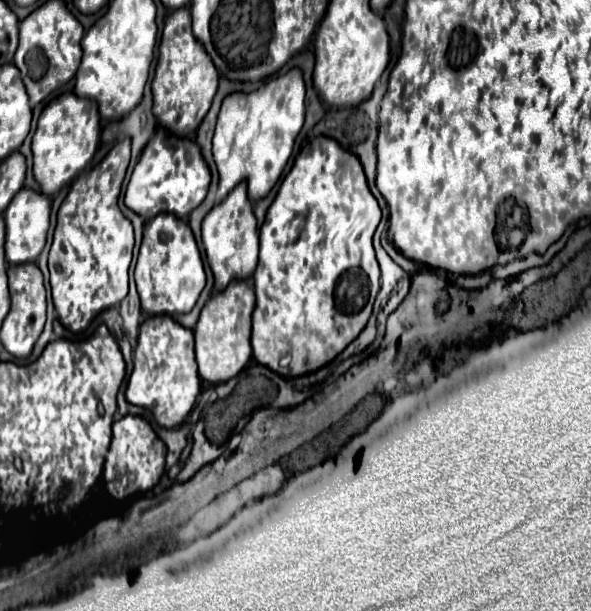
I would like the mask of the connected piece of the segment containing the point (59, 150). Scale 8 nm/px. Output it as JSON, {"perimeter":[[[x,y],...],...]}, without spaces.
{"perimeter":[[[64,93],[46,105],[38,119],[38,129],[32,137],[34,177],[44,195],[54,195],[70,185],[92,161],[100,139],[98,105],[92,99],[80,99],[74,93]]]}

